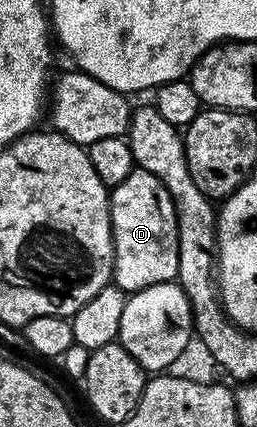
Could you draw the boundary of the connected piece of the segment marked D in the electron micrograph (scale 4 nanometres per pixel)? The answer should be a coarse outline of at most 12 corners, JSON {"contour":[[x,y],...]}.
{"contour":[[136,169],[109,198],[113,282],[172,282],[177,217],[163,182]]}

